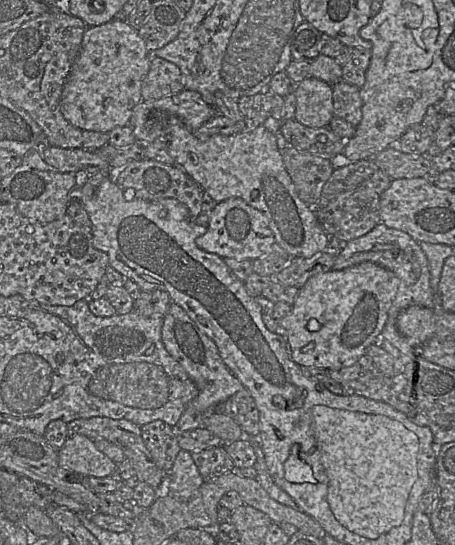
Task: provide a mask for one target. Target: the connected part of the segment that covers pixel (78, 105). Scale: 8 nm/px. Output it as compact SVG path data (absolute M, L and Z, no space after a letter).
M125 16L94 26L85 27L79 49L70 68L59 99L59 110L69 123L84 132L112 133L129 127L134 114L143 102L143 88L149 71L151 51L144 44L139 30Z

